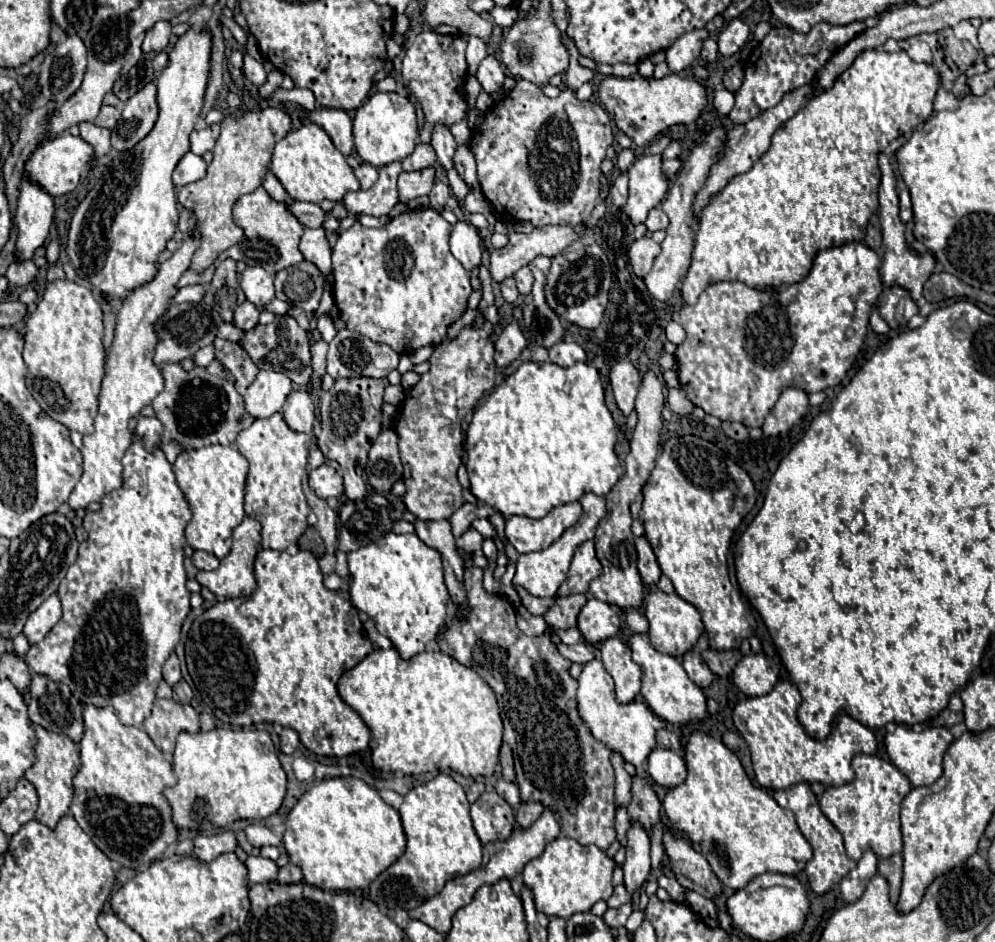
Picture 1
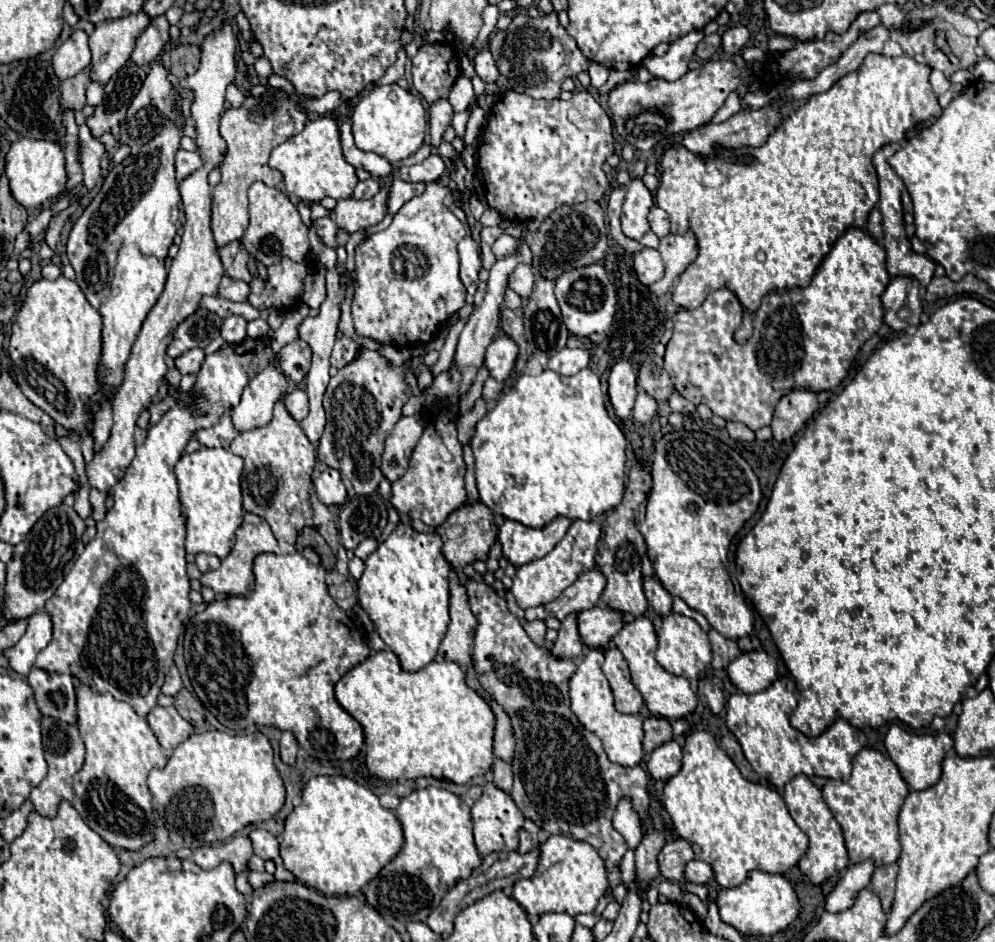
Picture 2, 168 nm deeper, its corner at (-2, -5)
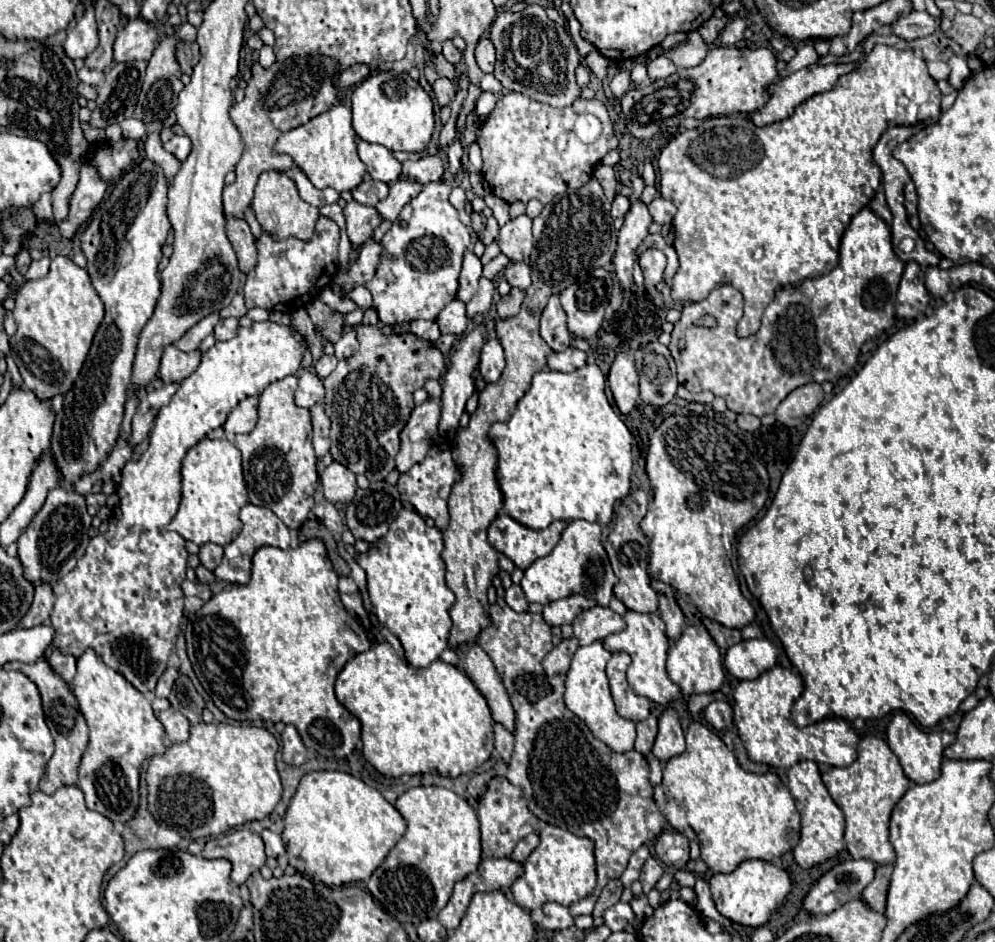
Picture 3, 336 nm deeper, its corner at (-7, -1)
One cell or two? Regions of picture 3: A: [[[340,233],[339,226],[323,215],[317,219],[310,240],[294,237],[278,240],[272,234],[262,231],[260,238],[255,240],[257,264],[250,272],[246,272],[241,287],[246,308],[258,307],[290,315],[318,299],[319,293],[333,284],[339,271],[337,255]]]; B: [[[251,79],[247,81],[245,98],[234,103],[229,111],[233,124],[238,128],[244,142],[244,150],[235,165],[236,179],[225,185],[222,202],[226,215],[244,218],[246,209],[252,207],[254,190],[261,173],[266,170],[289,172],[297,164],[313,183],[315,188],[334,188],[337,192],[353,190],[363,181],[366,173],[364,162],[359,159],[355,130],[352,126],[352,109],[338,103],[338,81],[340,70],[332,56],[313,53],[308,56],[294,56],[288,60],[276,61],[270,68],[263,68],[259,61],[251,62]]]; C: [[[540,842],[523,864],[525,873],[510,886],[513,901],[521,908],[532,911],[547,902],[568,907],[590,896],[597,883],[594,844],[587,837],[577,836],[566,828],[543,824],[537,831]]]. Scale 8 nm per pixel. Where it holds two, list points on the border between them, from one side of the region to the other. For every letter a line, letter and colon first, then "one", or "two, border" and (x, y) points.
A: one
B: two, border (337, 103), (305, 123), (286, 130), (275, 141), (273, 150), (287, 153), (293, 162)
C: one

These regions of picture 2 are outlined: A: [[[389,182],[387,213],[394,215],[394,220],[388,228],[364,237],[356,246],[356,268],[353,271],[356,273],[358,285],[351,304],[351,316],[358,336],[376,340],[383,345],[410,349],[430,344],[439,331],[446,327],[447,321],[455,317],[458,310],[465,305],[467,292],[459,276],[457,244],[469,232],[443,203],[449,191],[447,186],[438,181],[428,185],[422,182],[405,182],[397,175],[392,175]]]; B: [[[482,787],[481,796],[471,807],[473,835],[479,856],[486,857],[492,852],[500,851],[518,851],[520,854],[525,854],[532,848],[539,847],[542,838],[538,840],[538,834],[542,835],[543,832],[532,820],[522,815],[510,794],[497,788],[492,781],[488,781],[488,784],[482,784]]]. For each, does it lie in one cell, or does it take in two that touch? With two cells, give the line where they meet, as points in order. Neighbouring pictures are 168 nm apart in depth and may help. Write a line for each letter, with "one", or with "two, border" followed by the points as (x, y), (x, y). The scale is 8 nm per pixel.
A: two, border (427, 185), (422, 193), (412, 197), (394, 215)
B: two, border (525, 818), (518, 831), (517, 850)

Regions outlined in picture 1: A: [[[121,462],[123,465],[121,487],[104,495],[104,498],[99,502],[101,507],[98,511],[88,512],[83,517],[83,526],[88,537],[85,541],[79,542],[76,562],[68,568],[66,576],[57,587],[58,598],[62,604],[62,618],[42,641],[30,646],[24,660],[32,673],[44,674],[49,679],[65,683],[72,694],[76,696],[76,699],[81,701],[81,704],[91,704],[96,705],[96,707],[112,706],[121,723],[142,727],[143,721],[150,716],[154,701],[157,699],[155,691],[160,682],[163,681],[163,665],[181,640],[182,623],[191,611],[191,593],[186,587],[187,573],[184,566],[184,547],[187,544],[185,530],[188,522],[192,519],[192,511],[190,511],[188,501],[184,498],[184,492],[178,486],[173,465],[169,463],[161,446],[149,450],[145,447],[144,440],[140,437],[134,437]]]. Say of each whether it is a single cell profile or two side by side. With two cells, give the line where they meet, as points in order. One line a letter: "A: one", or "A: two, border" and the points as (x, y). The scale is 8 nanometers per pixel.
A: one

